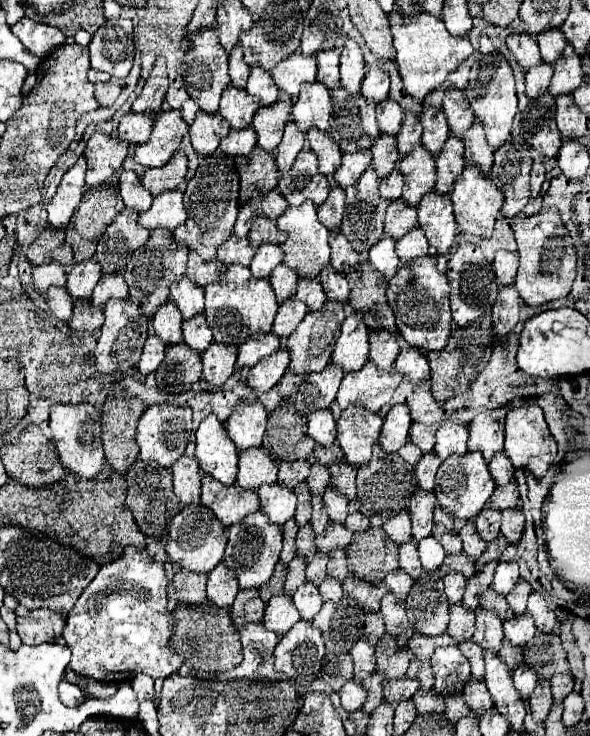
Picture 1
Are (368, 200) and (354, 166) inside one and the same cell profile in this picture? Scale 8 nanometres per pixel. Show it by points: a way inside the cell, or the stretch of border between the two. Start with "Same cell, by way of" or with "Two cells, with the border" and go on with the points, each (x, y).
Two cells, with the border (345, 190), (348, 187), (354, 186), (358, 182), (360, 175), (363, 175), (364, 171), (367, 171), (368, 167), (371, 166)

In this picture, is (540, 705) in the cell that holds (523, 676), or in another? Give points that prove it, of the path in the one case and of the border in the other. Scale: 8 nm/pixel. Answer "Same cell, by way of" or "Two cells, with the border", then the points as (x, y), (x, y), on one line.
Two cells, with the border (526, 701), (529, 700), (529, 698), (533, 695), (534, 689), (536, 688), (539, 678)

